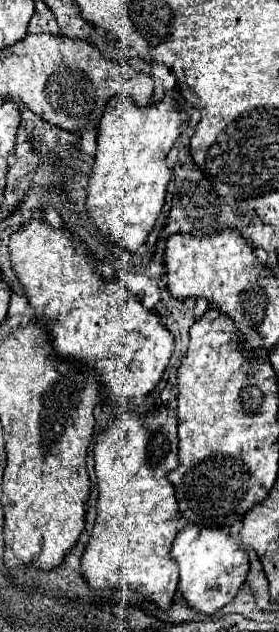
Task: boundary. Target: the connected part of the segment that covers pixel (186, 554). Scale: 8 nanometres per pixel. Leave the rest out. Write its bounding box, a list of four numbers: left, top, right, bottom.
[172,525,250,615]

